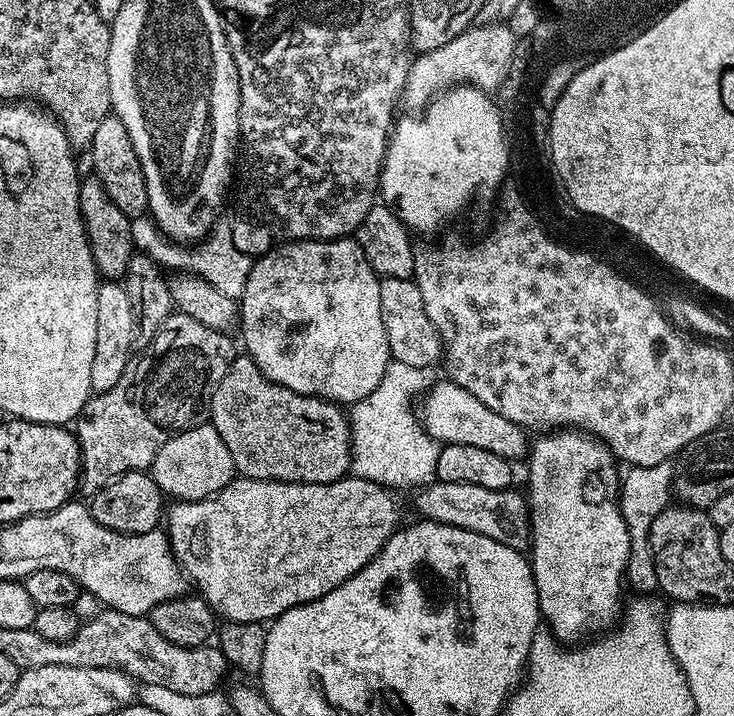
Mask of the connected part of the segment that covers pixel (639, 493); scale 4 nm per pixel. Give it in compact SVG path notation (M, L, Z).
M671 463L629 467L628 472L623 473L620 482L620 509L626 518L626 526L630 530L632 539L632 549L624 575L627 587L632 587L636 594L652 594L660 586L658 574L654 570L652 551L648 549L648 535L650 526L654 526L654 518L658 518L658 514L662 514L662 510L669 507L670 493L672 492L672 470Z

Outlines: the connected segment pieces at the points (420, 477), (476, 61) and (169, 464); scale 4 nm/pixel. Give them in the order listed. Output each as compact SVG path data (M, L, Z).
M392 360L386 366L386 374L382 374L382 382L366 394L357 404L351 405L350 423L352 425L352 466L351 471L363 480L380 484L384 488L401 490L400 488L413 488L419 490L436 480L436 467L438 454L441 450L440 441L436 440L424 428L418 419L418 412L412 409L412 403L423 397L433 384L437 383L438 376L431 367L406 366L405 363Z
M480 22L455 36L450 42L446 42L446 46L419 53L408 65L408 77L403 90L406 100L408 96L410 103L423 105L441 90L457 84L470 84L473 88L481 88L482 82L489 85L497 84L496 64L486 60L486 45L490 46L498 60L502 60L512 51L508 32L498 27L496 22Z
M210 422L195 424L190 430L171 436L158 450L150 469L152 481L173 501L209 500L217 496L237 475L234 458L222 442L222 434Z

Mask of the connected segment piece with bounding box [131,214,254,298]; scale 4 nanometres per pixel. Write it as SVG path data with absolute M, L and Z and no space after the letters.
M151 215L131 217L132 221L132 246L137 253L151 256L157 264L165 269L178 268L181 273L191 273L200 276L210 286L220 290L222 294L239 298L246 290L246 278L250 274L254 260L246 255L238 246L234 246L232 234L227 223L220 222L213 227L212 231L203 240L191 245L175 243L168 239L156 223L152 221Z

